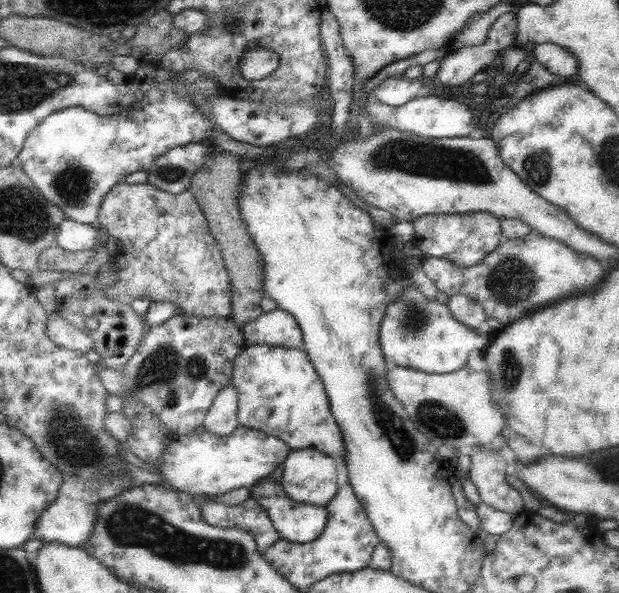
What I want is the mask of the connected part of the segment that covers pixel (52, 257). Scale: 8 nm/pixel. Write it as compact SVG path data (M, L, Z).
M57 245L47 247L39 255L37 270L75 273L81 271L94 255L95 249L70 252Z

